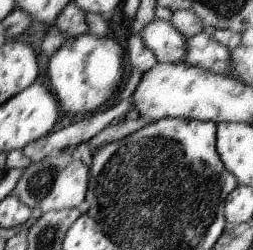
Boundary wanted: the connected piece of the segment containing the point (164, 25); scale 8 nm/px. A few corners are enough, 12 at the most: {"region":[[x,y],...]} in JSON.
{"region":[[170,22],[139,31],[158,62],[184,62],[185,40]]}

